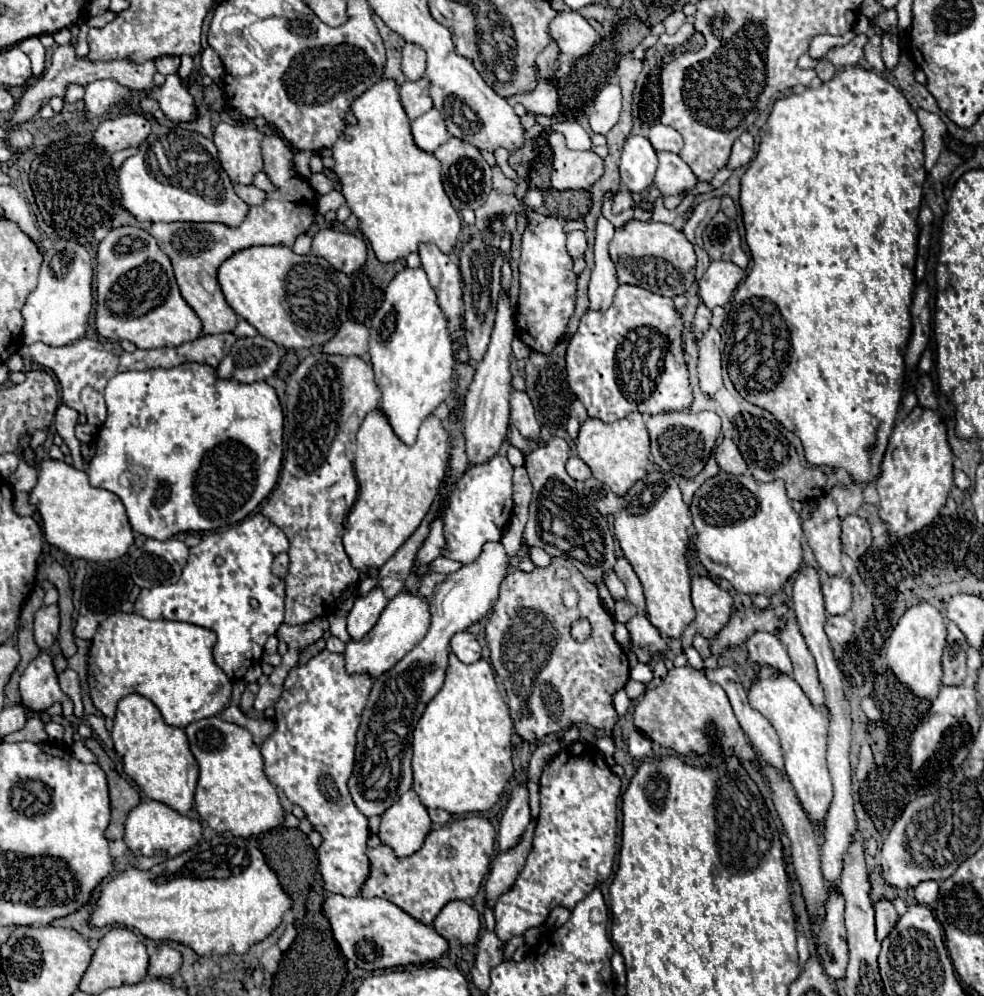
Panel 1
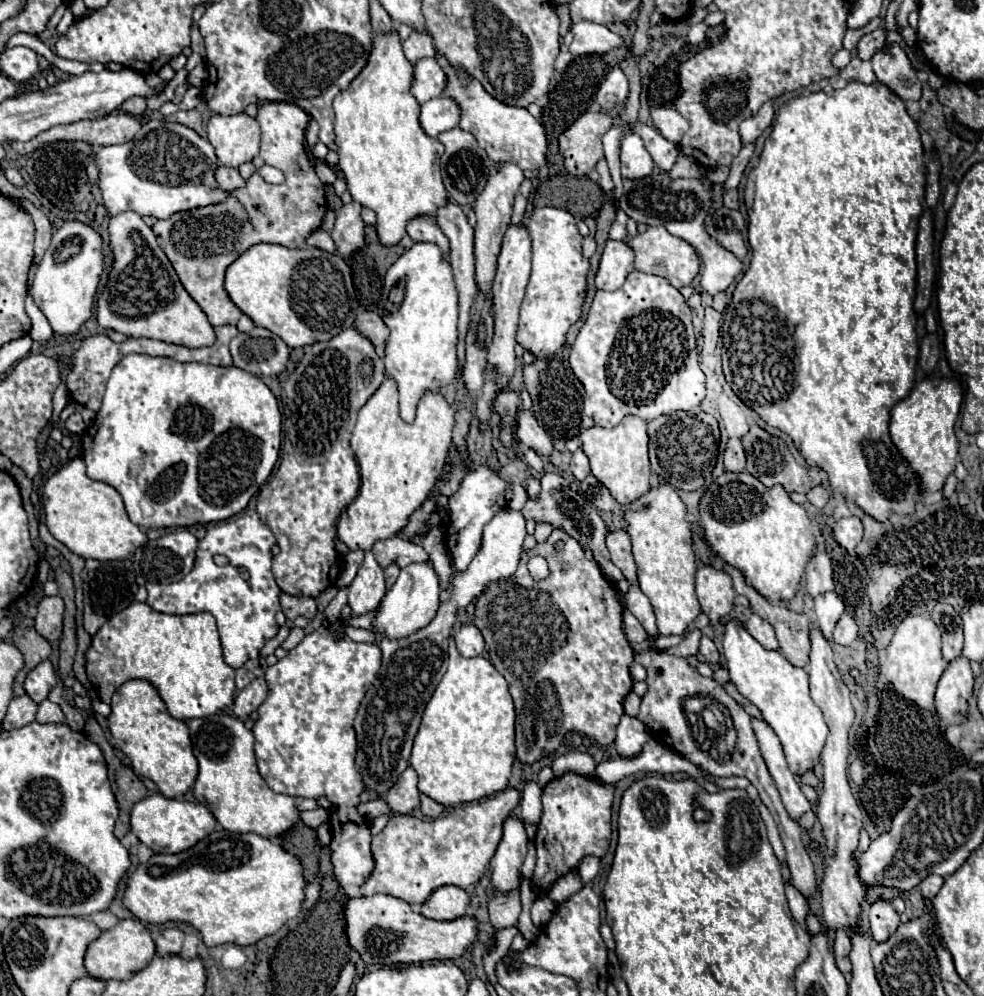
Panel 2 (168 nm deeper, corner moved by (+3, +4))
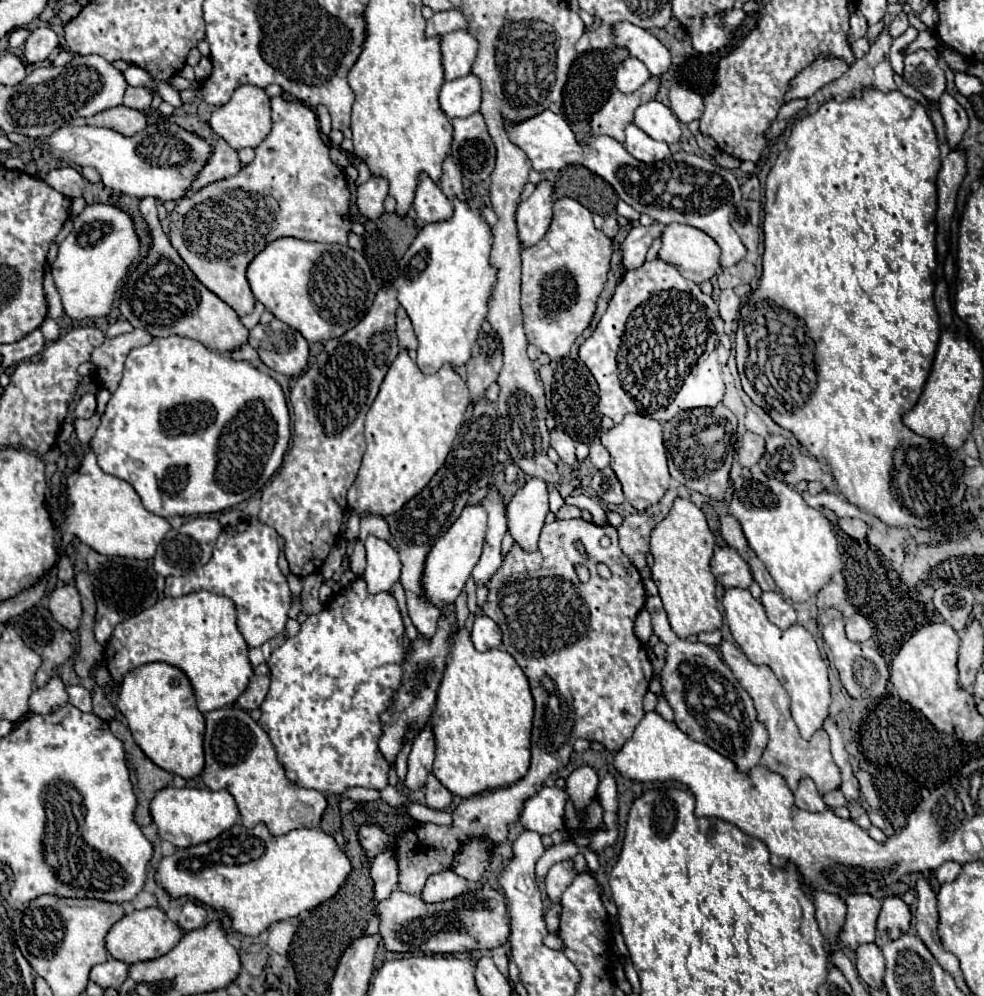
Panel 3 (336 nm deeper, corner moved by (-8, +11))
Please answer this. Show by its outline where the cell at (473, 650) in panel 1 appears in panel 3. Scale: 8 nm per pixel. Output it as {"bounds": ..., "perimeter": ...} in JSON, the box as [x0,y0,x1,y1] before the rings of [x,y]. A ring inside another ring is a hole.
{"bounds":[472,615,502,651],"perimeter":[[[478,615],[474,619],[474,627],[472,627],[472,643],[478,651],[488,651],[488,649],[500,647],[502,635],[500,635],[498,625],[490,617]]]}

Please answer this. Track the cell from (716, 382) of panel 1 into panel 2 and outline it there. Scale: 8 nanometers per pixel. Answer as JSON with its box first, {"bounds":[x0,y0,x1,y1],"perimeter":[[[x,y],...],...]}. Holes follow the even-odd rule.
{"bounds":[703,306,721,352],"perimeter":[[[707,306],[705,322],[703,322],[703,352],[715,350],[715,346],[719,342],[719,326],[721,326],[721,312]]]}

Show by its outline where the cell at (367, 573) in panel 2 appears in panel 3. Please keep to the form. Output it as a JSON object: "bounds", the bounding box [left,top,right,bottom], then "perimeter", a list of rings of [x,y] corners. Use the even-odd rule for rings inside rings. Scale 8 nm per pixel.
{"bounds":[364,535,402,595],"perimeter":[[[368,535],[366,559],[368,559],[368,565],[366,565],[364,581],[366,581],[368,591],[372,595],[382,593],[382,591],[390,591],[392,585],[400,579],[402,563],[400,563],[398,553],[382,539]]]}

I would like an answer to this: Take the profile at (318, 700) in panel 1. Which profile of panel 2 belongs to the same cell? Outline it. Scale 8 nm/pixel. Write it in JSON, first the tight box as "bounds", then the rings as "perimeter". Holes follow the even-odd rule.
{"bounds":[253,626,383,886],"perimeter":[[[327,626],[317,628],[311,634],[305,634],[301,644],[287,652],[277,664],[269,666],[265,672],[265,680],[269,684],[269,694],[265,702],[259,706],[259,718],[253,726],[255,734],[255,756],[261,776],[265,778],[267,786],[273,792],[289,794],[289,796],[325,796],[331,800],[331,862],[335,866],[335,876],[341,886],[361,886],[369,874],[373,872],[373,854],[371,854],[371,832],[369,824],[357,812],[361,790],[365,784],[361,782],[361,774],[357,774],[355,754],[357,754],[357,738],[353,730],[353,718],[359,710],[361,700],[365,698],[367,686],[373,684],[377,678],[377,670],[381,668],[381,648],[379,642],[383,640],[381,632],[375,632],[375,642],[353,642],[347,636],[333,634]]]}

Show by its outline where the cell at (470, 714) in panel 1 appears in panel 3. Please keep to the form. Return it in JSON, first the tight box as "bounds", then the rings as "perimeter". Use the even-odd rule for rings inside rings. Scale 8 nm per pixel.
{"bounds":[430,591,534,797],"perimeter":[[[466,591],[456,599],[456,631],[452,637],[452,655],[438,689],[438,701],[430,717],[430,727],[436,739],[436,761],[434,777],[458,797],[472,797],[484,791],[506,787],[522,779],[530,767],[530,731],[534,701],[528,687],[528,679],[518,663],[504,649],[476,651],[470,641],[470,631],[466,629],[466,619],[470,617],[466,605]]]}

